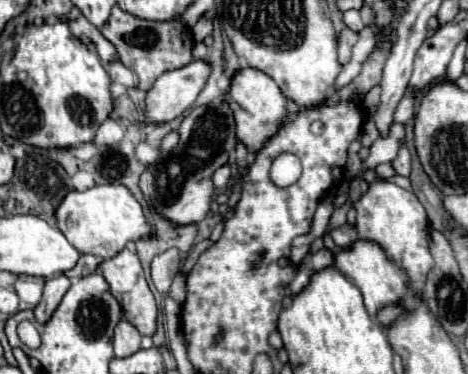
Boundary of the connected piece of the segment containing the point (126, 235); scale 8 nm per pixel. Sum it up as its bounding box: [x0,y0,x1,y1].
[55,186,153,258]

